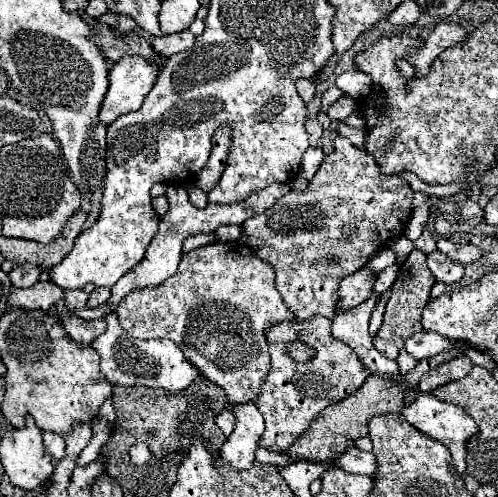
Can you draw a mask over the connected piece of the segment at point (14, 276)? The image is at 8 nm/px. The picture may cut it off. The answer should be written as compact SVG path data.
M19 264L19 266L13 266L13 270L9 272L9 280L17 288L29 288L29 286L37 284L39 272L41 272L41 268L33 266L33 264Z

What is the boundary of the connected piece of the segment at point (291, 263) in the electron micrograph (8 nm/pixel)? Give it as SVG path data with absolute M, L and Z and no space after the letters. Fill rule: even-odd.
M337 136L333 140L335 152L331 152L317 176L309 182L305 192L291 190L281 196L267 212L253 216L243 224L243 232L247 234L247 244L259 258L267 260L277 274L277 290L283 296L285 306L293 312L297 322L303 322L315 314L323 314L333 318L333 306L337 300L339 282L347 276L363 268L369 258L385 250L391 240L405 234L405 224L411 216L413 190L399 176L381 174L379 166L363 148L353 146L347 138Z

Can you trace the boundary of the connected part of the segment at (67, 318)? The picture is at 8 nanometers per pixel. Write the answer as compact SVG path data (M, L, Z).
M61 300L57 303L59 308L59 316L61 316L61 322L63 322L63 328L65 332L77 342L77 344L87 344L91 346L91 342L105 330L105 320L81 320L77 318L75 314L67 312L65 310L65 303Z

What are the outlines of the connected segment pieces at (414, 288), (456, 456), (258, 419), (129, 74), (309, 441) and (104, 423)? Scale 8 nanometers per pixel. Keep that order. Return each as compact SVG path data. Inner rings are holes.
M413 250L409 254L409 262L403 264L405 272L401 274L401 278L395 280L395 284L391 286L391 298L385 306L385 316L383 316L383 324L379 328L379 332L373 336L373 344L375 348L385 354L387 358L395 360L401 346L405 344L405 340L413 334L417 334L419 330L423 330L421 326L421 312L425 308L425 304L429 302L429 292L431 292L431 286L435 284L435 276L433 272L427 268L425 264L425 254L421 250Z
M417 392L417 398L411 406L405 406L403 408L403 418L413 424L415 428L419 428L423 434L443 442L451 454L453 454L453 464L455 464L455 470L463 476L465 470L467 470L467 464L465 464L465 456L467 456L467 442L477 434L477 424L475 420L459 406L453 406L453 404L447 404L447 402L441 402L437 400L433 394L423 394L423 392Z
M253 402L235 404L231 412L235 416L235 428L219 454L223 462L231 464L235 470L247 470L253 466L255 450L263 434L263 416Z
M123 56L109 74L111 82L99 112L99 120L103 124L111 124L121 114L139 110L157 76L159 64L149 62L143 56Z
M457 350L451 352L443 352L439 356L433 356L431 360L421 360L417 362L417 366L409 372L409 374L395 374L395 376L375 376L371 374L365 384L359 388L359 392L347 396L345 400L327 406L317 420L313 420L313 424L309 426L309 430L295 440L295 444L291 444L291 448L285 452L289 458L295 460L311 460L311 462L331 462L333 458L337 458L339 454L343 454L347 448L351 448L355 444L357 438L367 436L367 422L373 416L379 414L389 414L389 412L401 412L403 404L407 400L415 398L415 390L419 384L419 378L429 372L431 368L451 360L459 356Z
M109 398L103 403L99 414L93 420L91 422L91 440L77 459L77 466L79 467L85 466L95 460L101 451L101 447L111 436L113 424L115 422L113 398Z

